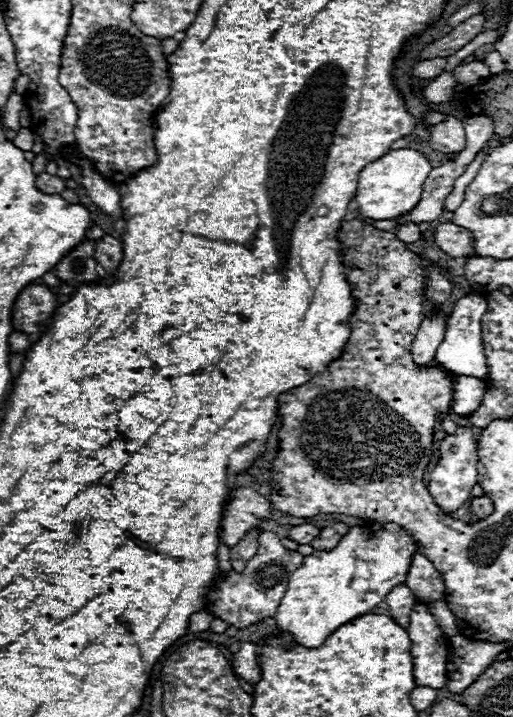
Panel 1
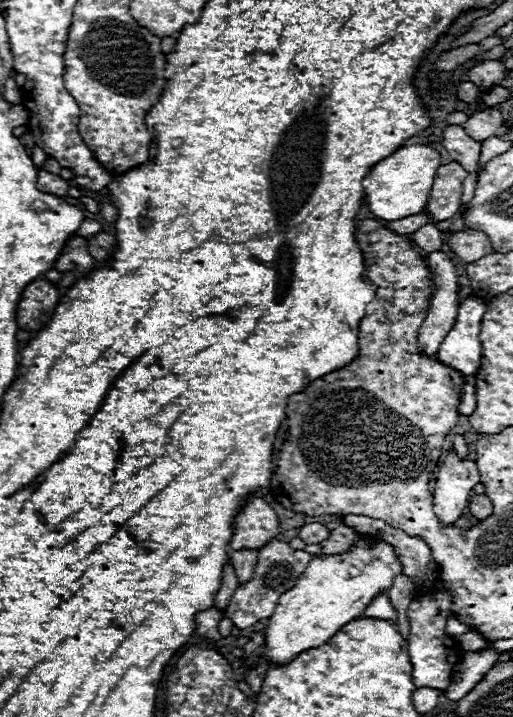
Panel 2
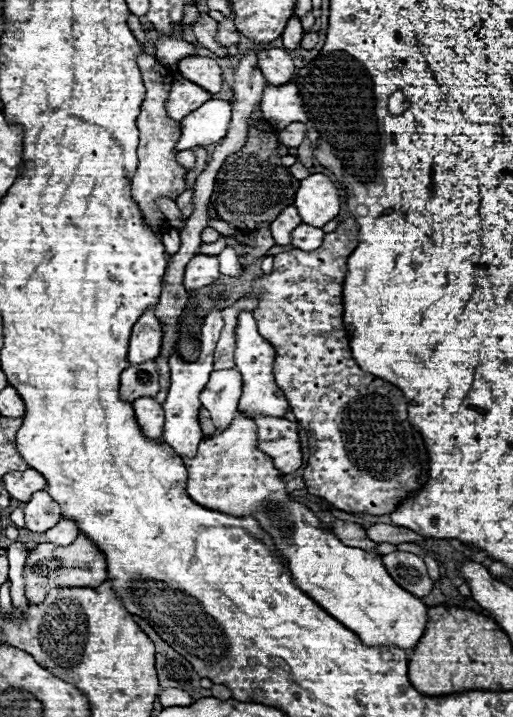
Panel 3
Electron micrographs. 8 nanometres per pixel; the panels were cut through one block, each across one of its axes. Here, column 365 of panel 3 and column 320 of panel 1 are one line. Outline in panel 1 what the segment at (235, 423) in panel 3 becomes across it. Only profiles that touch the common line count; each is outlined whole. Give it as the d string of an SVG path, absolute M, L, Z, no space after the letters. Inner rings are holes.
M374 520L368 524L350 526L348 534L330 552L314 550L312 554L304 556L302 566L290 576L286 594L276 612L278 628L292 632L302 646L320 646L336 628L358 618L360 614L368 614L388 596L394 586L404 584L416 550L418 542L394 522L388 524ZM352 556L368 562L372 572L368 580L352 578Z

